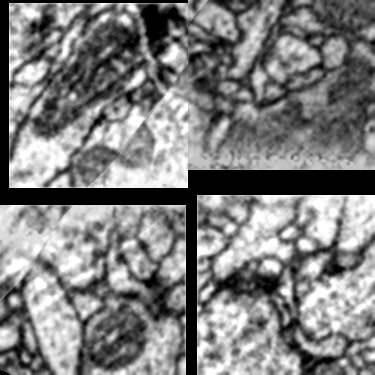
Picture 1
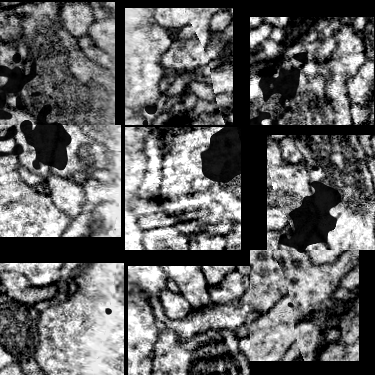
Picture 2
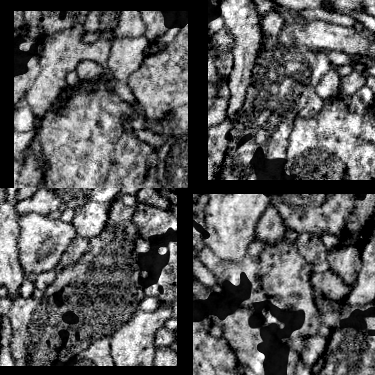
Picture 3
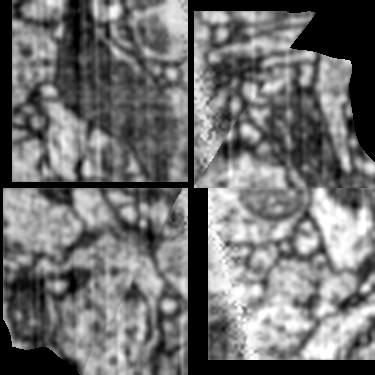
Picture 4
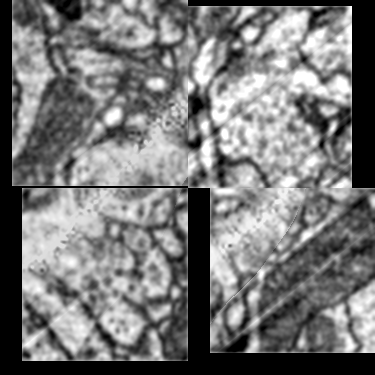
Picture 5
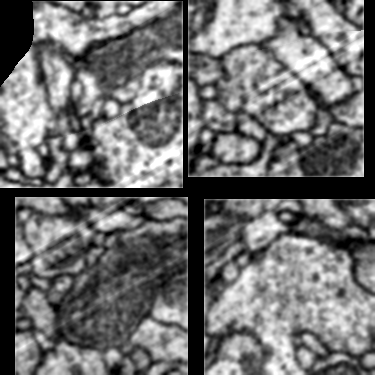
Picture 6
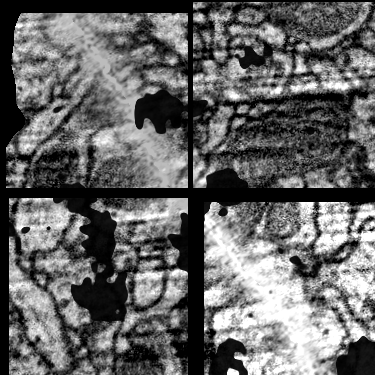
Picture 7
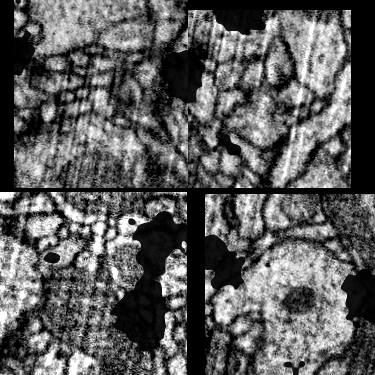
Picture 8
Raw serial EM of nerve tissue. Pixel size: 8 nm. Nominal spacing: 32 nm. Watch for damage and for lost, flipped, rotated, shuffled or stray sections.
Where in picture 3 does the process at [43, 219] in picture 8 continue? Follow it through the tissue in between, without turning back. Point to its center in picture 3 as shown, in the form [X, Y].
[153, 223]

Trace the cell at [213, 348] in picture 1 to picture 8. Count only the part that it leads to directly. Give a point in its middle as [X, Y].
[309, 302]

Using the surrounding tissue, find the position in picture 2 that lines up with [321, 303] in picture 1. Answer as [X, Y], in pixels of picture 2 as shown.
[41, 226]

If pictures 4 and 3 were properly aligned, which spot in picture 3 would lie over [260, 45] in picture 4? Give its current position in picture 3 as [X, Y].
[341, 36]

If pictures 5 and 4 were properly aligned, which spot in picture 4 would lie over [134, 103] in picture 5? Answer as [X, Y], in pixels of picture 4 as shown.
[254, 80]

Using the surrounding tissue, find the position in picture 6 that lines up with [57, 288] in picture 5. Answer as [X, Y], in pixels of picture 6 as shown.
[308, 26]

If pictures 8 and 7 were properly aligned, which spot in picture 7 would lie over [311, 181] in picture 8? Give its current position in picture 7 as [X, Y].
[19, 344]

